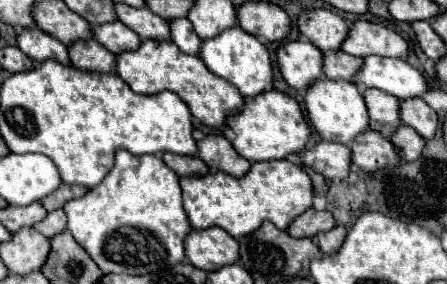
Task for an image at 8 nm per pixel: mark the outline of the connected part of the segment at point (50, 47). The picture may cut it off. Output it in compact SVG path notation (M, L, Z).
M28 27L22 29L22 33L16 37L18 49L22 49L30 59L34 61L46 61L46 59L56 59L60 63L70 65L68 61L68 51L66 45L62 45L58 39L50 37L38 27Z

